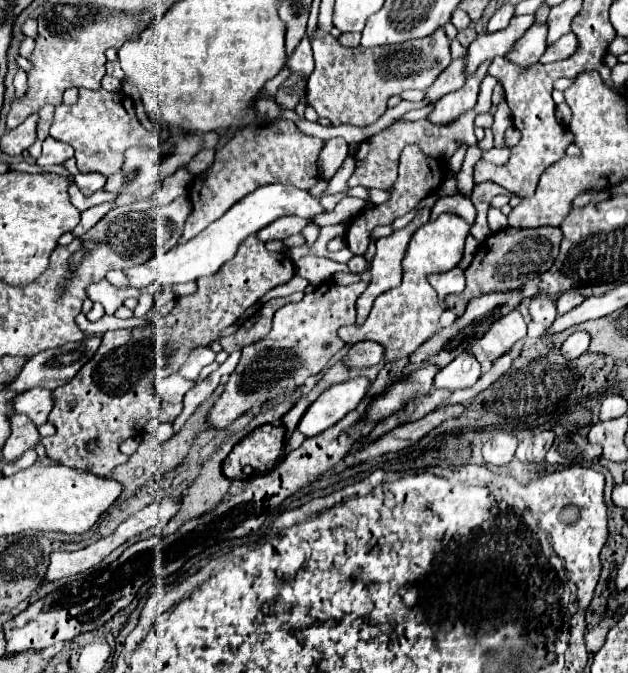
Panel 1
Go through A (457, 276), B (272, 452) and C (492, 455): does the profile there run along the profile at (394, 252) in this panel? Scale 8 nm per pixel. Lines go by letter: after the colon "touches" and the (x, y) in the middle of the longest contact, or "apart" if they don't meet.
A: apart
B: apart
C: apart

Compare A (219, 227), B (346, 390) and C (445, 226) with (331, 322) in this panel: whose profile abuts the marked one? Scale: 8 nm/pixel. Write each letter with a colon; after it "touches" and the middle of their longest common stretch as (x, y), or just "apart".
A: apart
B: apart
C: touches (338, 331)

